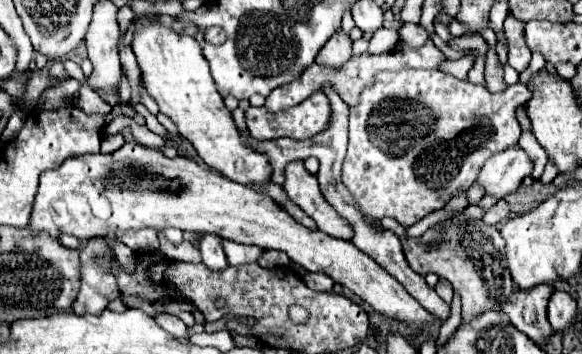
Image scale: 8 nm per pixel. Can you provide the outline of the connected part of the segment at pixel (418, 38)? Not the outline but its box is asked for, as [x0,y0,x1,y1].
[401,24,429,46]

